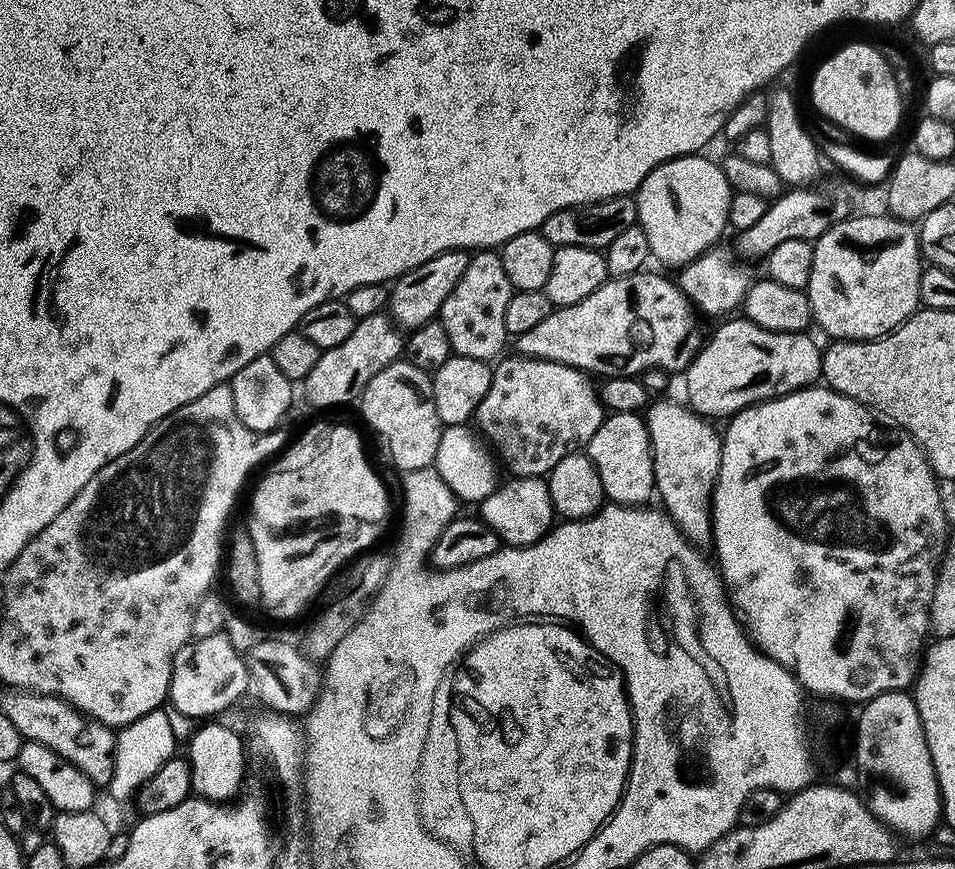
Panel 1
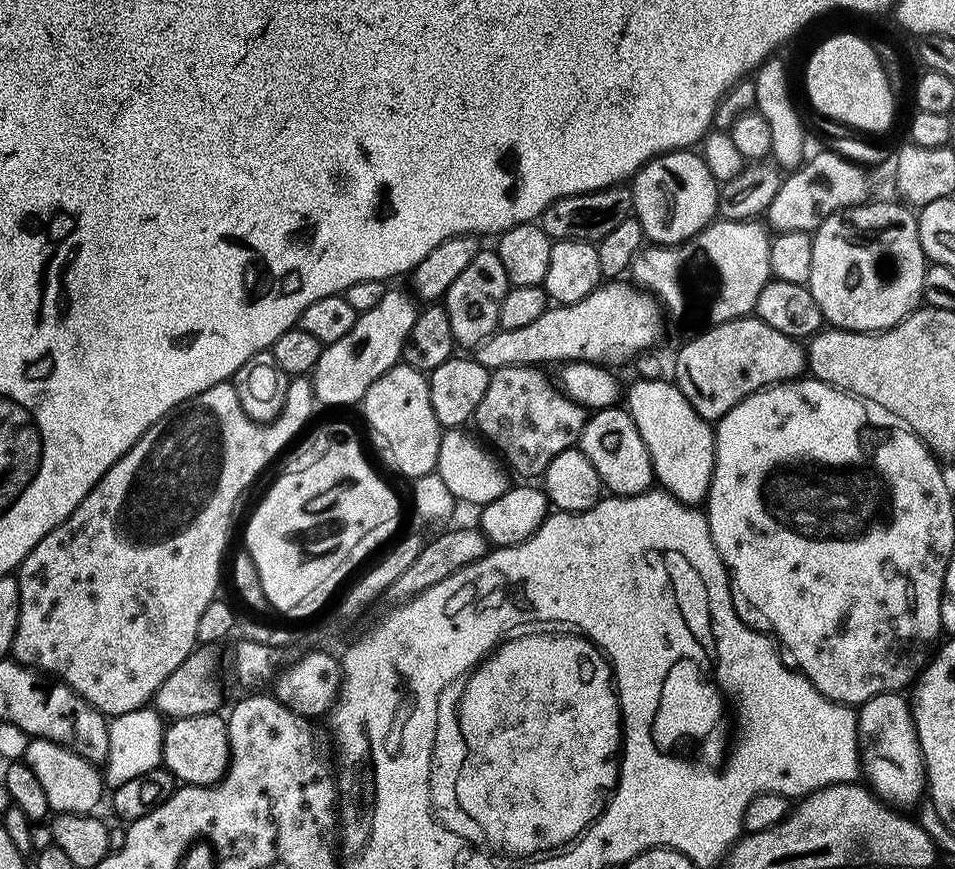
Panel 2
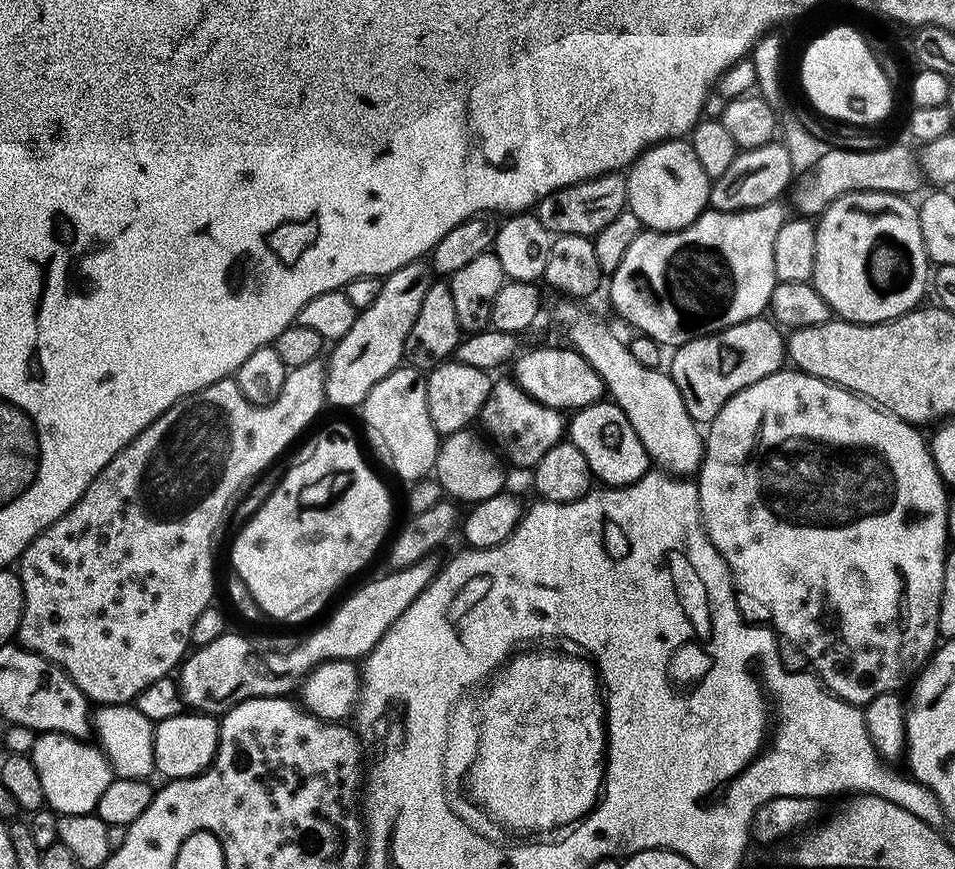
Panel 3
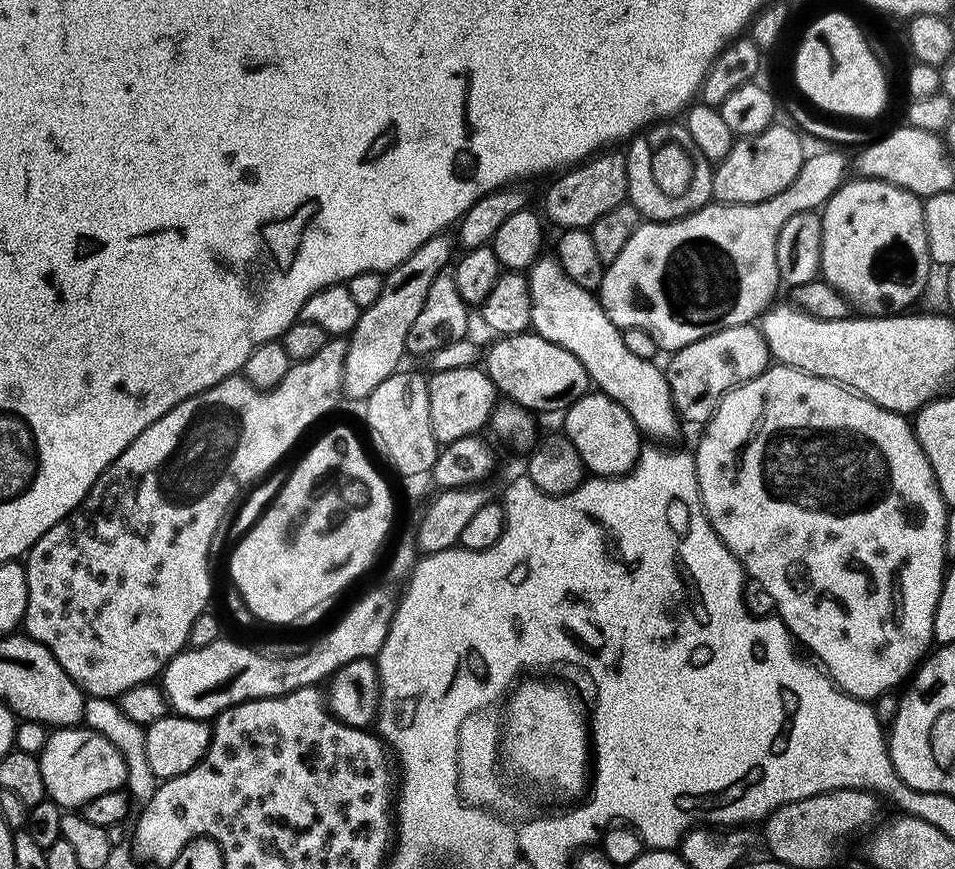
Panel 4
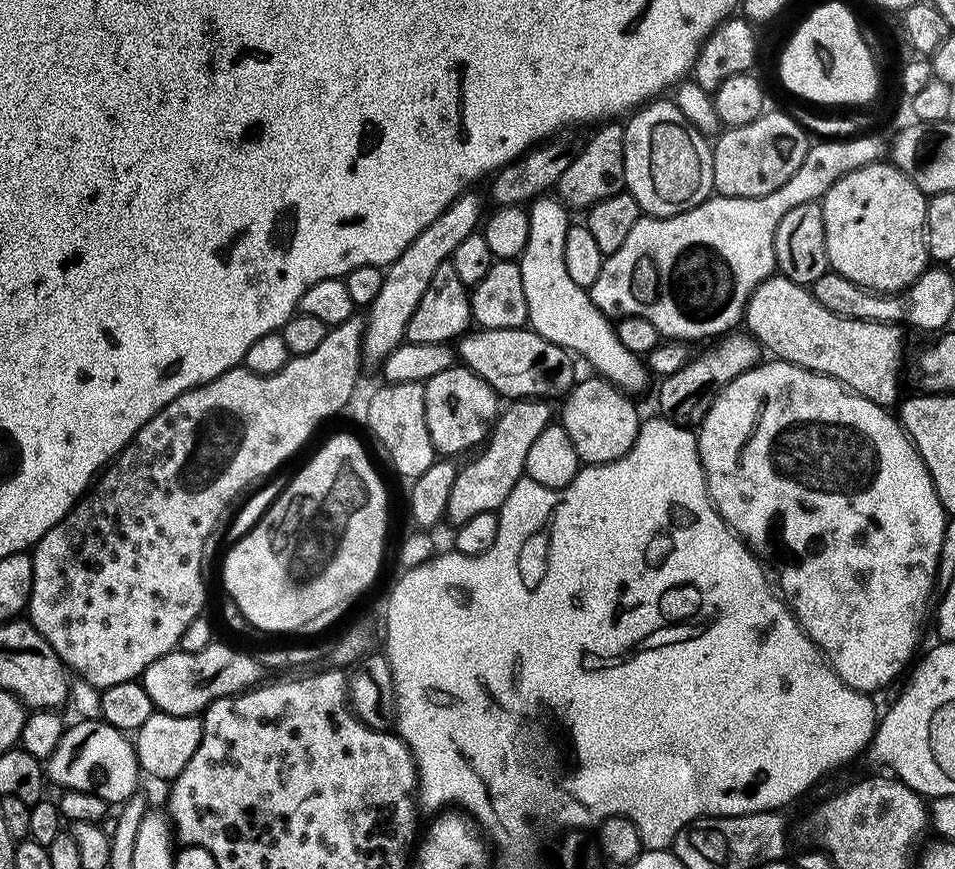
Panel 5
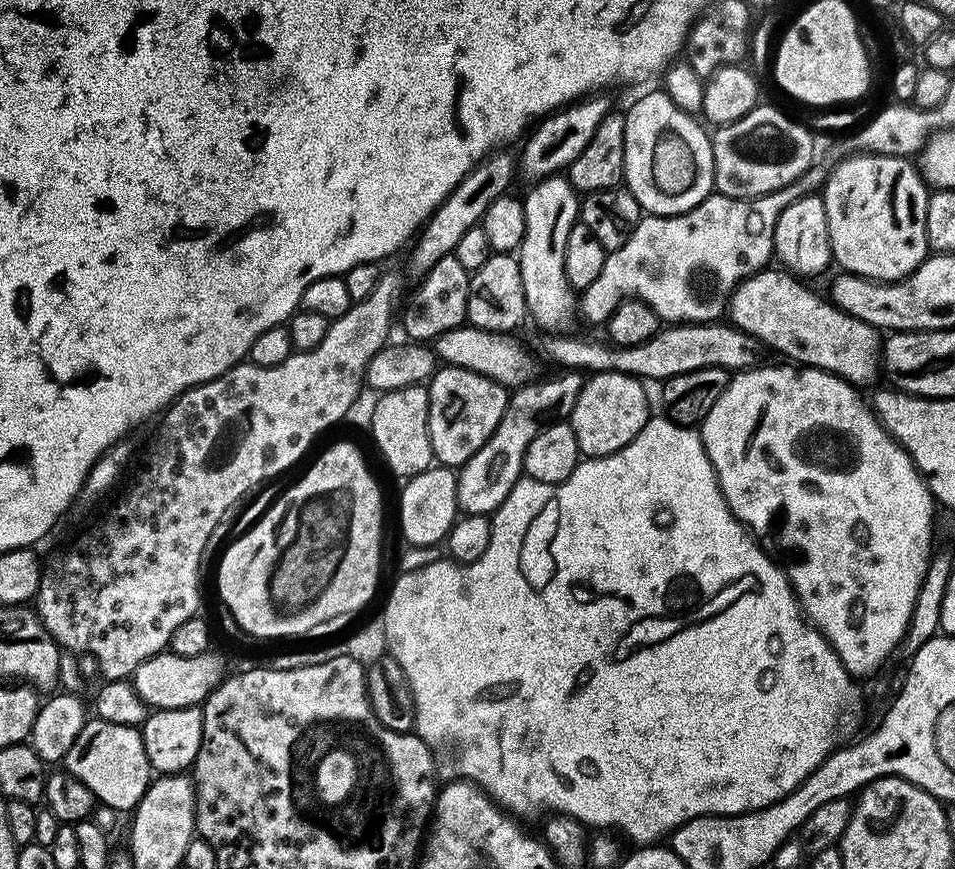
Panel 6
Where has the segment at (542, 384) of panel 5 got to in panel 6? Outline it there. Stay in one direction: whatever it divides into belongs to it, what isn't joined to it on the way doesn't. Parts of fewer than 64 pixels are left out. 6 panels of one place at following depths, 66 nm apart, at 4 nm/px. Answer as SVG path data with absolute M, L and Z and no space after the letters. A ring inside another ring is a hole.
M465 326L450 330L437 338L434 341L434 351L445 365L477 372L509 390L515 390L532 383L541 375L541 361L531 347L528 349L522 341L515 340L514 337L516 336L507 332L491 332Z

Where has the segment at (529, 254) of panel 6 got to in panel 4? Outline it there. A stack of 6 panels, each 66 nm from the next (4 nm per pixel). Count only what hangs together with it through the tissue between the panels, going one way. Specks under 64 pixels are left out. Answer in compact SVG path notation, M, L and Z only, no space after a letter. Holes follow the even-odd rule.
M554 258L533 261L526 277L532 307L531 327L536 335L574 354L588 371L591 383L614 398L614 402L634 418L645 437L653 436L656 442L672 442L668 440L675 438L682 421L676 414L665 369L661 365L659 368L655 359L638 358L629 351L623 341L623 331L606 317L599 299L589 289L566 277Z

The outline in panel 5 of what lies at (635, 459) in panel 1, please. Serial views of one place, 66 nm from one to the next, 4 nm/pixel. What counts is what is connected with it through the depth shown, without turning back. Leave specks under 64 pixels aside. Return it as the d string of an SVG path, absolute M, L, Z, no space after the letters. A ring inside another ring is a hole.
M596 374L583 380L563 397L564 409L558 412L558 420L564 425L566 434L570 434L570 442L574 442L574 450L578 450L581 465L609 464L625 456L634 446L642 415L632 401L635 399L624 389Z

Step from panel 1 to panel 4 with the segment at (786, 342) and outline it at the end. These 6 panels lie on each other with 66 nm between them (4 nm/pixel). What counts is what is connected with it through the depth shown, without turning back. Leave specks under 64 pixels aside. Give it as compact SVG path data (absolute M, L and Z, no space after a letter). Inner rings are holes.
M755 323L730 326L706 338L698 338L698 342L690 342L690 346L682 346L682 350L671 353L669 360L672 361L666 364L666 375L676 414L685 425L697 424L697 426L707 424L709 418L718 410L722 398L731 388L750 382L750 378L758 378L758 374L762 374L770 367L768 343Z

